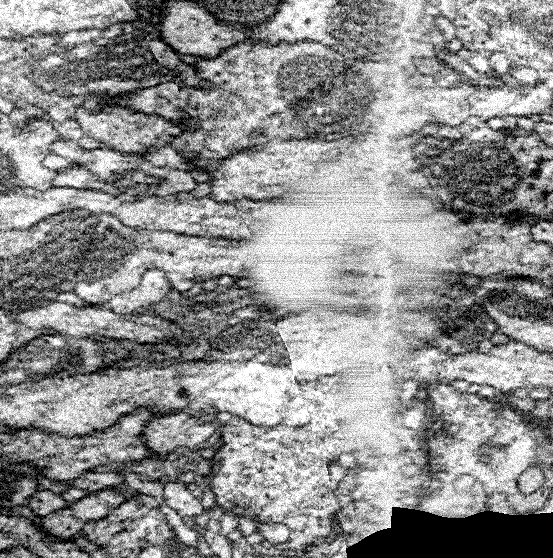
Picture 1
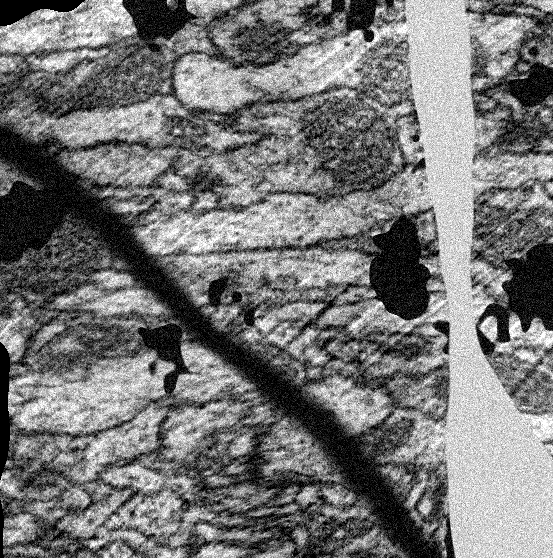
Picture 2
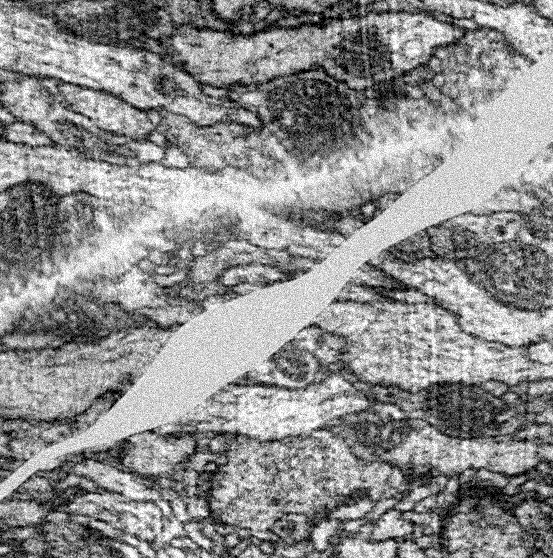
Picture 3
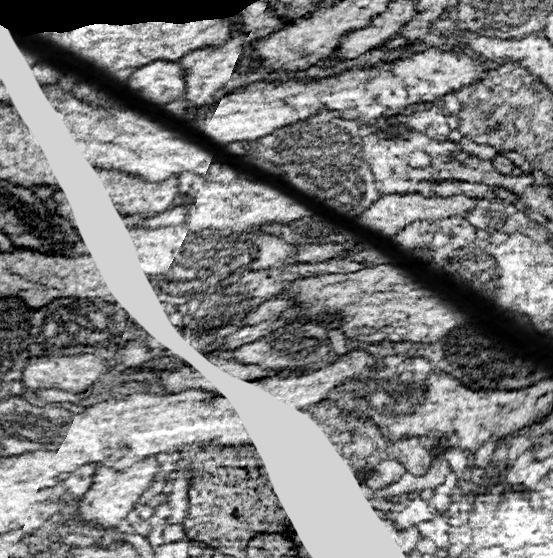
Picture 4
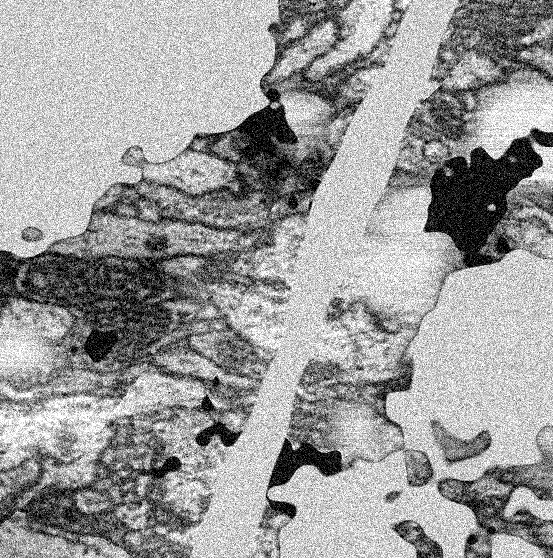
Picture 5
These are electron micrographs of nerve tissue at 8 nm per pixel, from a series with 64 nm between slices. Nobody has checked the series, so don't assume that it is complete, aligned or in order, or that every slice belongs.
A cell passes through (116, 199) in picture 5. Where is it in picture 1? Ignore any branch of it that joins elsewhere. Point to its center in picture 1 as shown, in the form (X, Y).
(131, 132)

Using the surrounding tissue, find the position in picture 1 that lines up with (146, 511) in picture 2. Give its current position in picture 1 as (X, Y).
(132, 518)

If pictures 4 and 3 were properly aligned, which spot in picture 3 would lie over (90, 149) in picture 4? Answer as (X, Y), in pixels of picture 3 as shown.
(79, 71)

